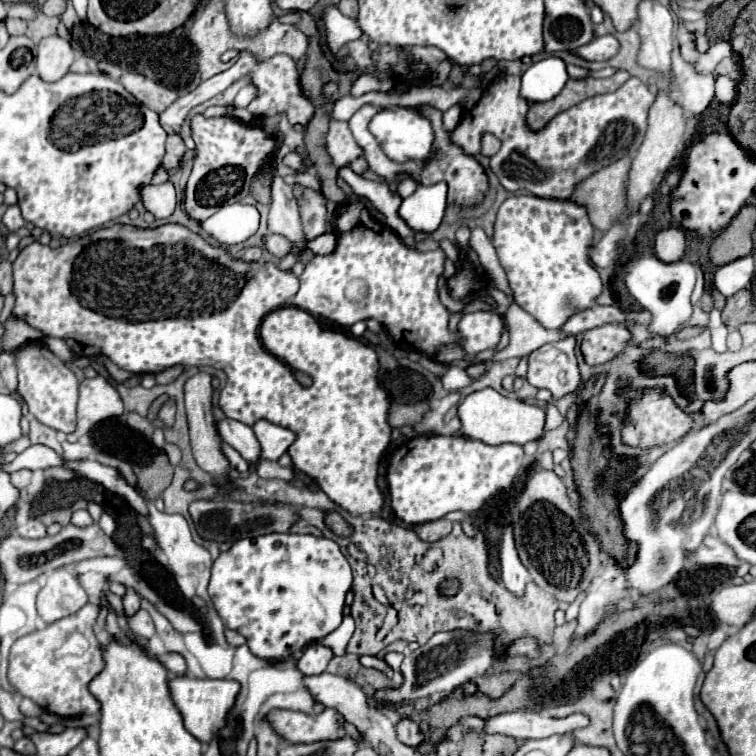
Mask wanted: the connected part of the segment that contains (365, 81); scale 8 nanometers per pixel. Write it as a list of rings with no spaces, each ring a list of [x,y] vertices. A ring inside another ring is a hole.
[[[360,73],[354,81],[352,81],[352,87],[350,87],[350,95],[352,97],[360,97],[360,95],[364,95],[364,93],[368,93],[368,91],[390,91],[394,87],[394,83],[390,81],[390,79],[386,79],[386,81],[378,81],[376,77],[372,77],[372,75],[368,75],[368,73]]]

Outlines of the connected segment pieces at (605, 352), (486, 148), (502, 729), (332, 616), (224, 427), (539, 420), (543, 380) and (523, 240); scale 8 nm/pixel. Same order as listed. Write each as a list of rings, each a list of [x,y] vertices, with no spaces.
[[[594,327],[584,333],[582,353],[586,363],[598,365],[616,357],[628,343],[630,333],[626,327]]]
[[[484,133],[484,135],[482,135],[482,147],[480,147],[480,153],[486,155],[486,157],[492,157],[496,151],[498,151],[498,141],[496,141],[496,137],[490,135],[490,133]]]
[[[512,711],[496,717],[488,717],[484,723],[484,733],[508,735],[518,741],[544,739],[556,733],[572,733],[576,727],[586,727],[588,719],[584,715],[570,715],[564,719],[552,719],[534,711]]]
[[[272,533],[252,539],[240,539],[228,551],[220,553],[220,557],[212,565],[212,579],[208,591],[226,627],[244,635],[250,651],[256,657],[278,659],[320,641],[342,623],[344,597],[350,591],[350,585],[352,571],[334,541],[314,535]]]
[[[222,419],[218,421],[218,431],[222,441],[232,445],[248,463],[256,463],[260,459],[260,443],[250,425],[234,419]]]
[[[494,389],[474,391],[462,399],[458,405],[458,417],[462,421],[460,433],[474,441],[482,441],[486,445],[502,445],[516,443],[524,445],[532,439],[540,439],[544,433],[544,409],[538,405],[528,405],[518,397],[506,397]]]
[[[568,335],[532,351],[528,355],[528,383],[538,389],[548,389],[554,399],[576,391],[580,373],[574,347],[576,339],[574,335]]]
[[[534,195],[508,197],[496,217],[494,247],[508,275],[516,303],[546,329],[560,329],[564,321],[584,307],[592,307],[602,291],[602,281],[588,263],[594,227],[584,207],[572,201],[552,201]]]

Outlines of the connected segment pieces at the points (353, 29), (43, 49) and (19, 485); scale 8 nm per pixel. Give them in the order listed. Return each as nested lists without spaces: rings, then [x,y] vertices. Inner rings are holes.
[[[328,5],[320,19],[324,23],[324,45],[330,55],[336,55],[344,45],[360,39],[362,35],[360,27],[356,27],[356,21],[342,15],[336,5]]]
[[[58,35],[52,37],[44,37],[38,43],[38,75],[44,81],[58,81],[62,79],[72,61],[74,61],[74,49],[70,47],[70,43]]]
[[[16,471],[16,473],[10,475],[10,479],[12,479],[12,485],[16,489],[24,489],[24,487],[28,487],[28,483],[32,479],[32,473],[30,471]]]

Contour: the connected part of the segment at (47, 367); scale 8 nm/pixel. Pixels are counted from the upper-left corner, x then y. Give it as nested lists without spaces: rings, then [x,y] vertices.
[[[28,343],[16,353],[18,369],[18,391],[26,399],[30,413],[44,425],[72,433],[76,427],[76,401],[78,401],[78,379],[44,343]]]

